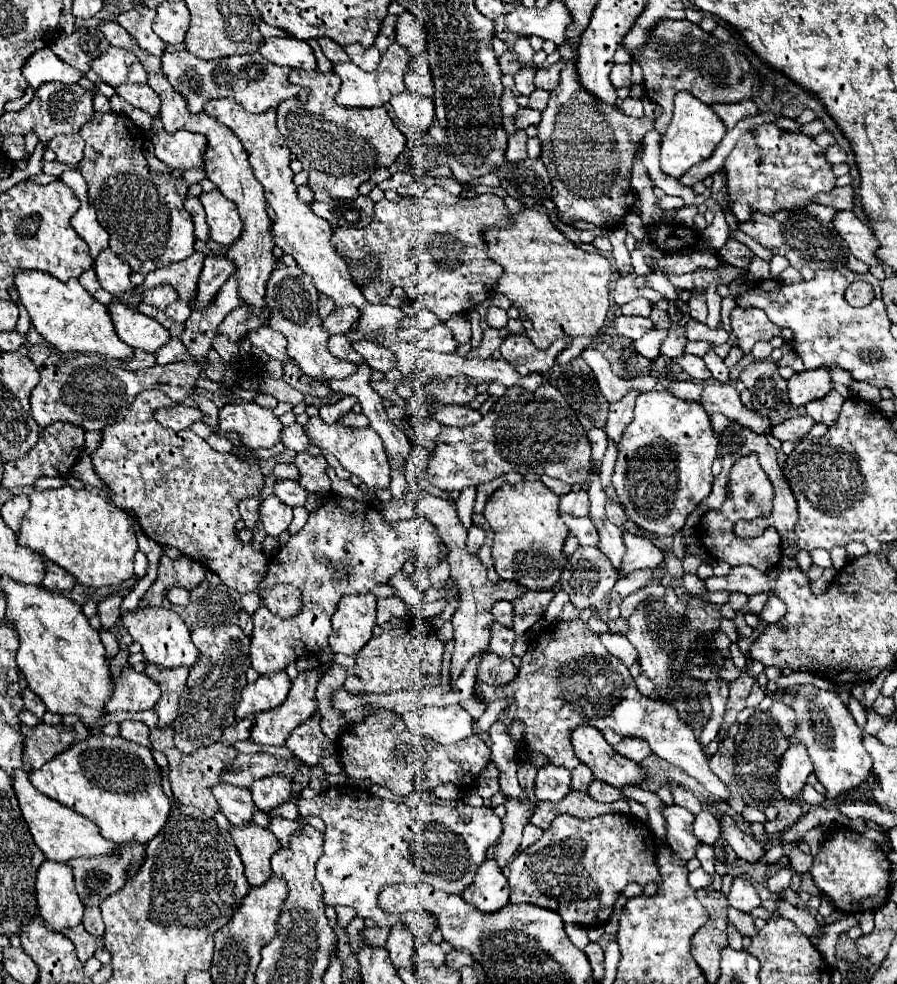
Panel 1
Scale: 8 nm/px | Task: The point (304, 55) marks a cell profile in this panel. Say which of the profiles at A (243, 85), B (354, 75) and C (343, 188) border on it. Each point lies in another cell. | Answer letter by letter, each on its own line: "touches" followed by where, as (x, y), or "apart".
A: touches (271, 62)
B: apart
C: touches (303, 70)

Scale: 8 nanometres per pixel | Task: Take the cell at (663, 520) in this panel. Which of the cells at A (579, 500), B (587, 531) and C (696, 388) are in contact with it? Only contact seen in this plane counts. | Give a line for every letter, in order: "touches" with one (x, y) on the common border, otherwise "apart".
A: apart
B: apart
C: touches (681, 398)

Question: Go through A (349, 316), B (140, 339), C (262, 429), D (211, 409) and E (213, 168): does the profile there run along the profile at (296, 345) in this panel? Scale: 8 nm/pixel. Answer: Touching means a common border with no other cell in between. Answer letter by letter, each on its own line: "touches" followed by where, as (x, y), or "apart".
A: touches (323, 327)
B: apart
C: apart
D: apart
E: touches (267, 282)

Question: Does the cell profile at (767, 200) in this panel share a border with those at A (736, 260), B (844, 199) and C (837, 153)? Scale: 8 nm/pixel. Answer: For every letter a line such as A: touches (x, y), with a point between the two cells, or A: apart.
A: apart
B: touches (822, 193)
C: touches (827, 158)

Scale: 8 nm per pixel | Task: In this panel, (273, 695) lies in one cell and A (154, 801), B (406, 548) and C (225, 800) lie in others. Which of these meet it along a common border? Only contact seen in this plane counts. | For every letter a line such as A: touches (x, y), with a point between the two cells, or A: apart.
A: apart
B: touches (272, 673)
C: apart

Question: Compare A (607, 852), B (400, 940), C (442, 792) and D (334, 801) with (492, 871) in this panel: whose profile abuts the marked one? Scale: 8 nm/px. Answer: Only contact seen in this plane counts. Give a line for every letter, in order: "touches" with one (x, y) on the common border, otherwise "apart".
A: touches (508, 885)
B: apart
C: apart
D: touches (474, 875)

